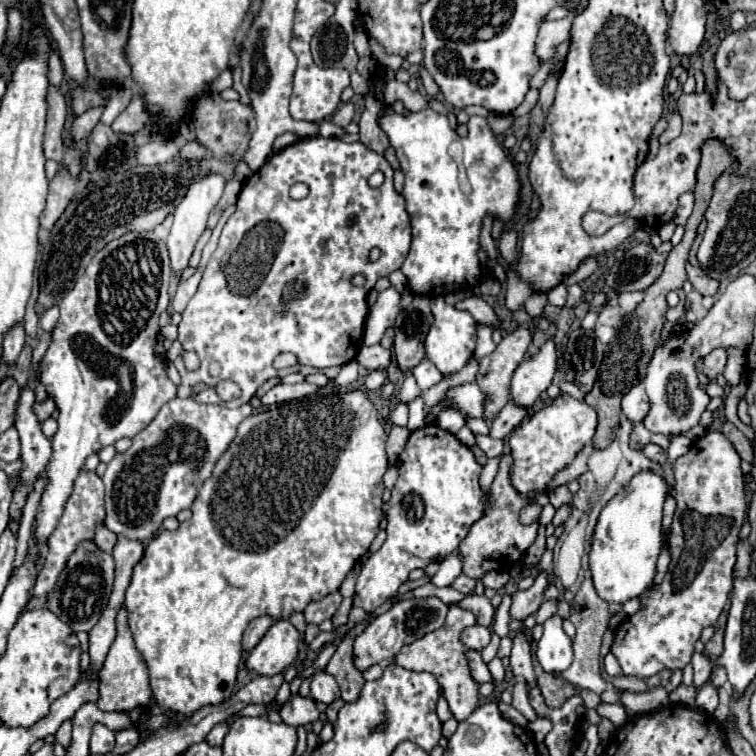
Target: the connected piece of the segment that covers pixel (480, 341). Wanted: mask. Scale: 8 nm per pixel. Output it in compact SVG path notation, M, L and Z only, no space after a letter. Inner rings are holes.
M479 324L479 326L477 326L475 360L481 360L483 356L487 356L487 354L491 354L491 352L495 350L495 342L491 340L491 332L493 332L491 326L485 326L485 324Z

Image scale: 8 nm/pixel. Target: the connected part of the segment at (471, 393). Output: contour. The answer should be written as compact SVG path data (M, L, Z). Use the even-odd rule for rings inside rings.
M461 384L447 392L447 400L455 404L463 414L483 418L483 402L485 394L477 384Z

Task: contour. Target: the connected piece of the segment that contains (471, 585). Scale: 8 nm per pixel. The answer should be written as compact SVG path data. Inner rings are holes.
M459 574L455 580L453 580L453 588L455 590L459 590L459 592L463 592L463 594L471 594L473 590L475 590L475 580L473 578L469 578L469 576L465 576L465 574Z

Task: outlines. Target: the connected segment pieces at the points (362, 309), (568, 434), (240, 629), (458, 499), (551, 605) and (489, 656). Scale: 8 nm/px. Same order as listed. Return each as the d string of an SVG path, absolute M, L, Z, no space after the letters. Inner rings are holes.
M323 136L297 140L295 144L271 154L267 162L245 180L235 206L235 212L231 214L221 232L219 246L203 272L203 280L193 298L189 300L183 312L183 320L179 322L177 340L181 342L183 350L197 352L197 356L201 358L201 366L195 372L187 372L183 356L175 358L175 366L181 374L177 396L195 398L197 402L219 404L225 408L237 408L241 404L247 404L263 382L275 376L283 378L291 372L297 372L299 364L329 368L351 362L361 348L365 316L369 312L369 290L379 278L389 276L403 264L411 244L409 214L405 210L405 198L393 188L393 168L389 166L385 156L365 148L361 142L347 144L341 138ZM377 170L385 174L385 182L379 188L371 188L367 184L367 178ZM295 182L305 182L309 186L307 198L289 198L289 188ZM353 214L357 216L357 222L349 226L349 218ZM243 240L245 248L247 244L251 246L245 252L245 260L239 262L239 268L235 268L231 266L233 256ZM371 248L381 250L381 258L377 262L369 262ZM355 274L365 276L363 286L355 286L351 282ZM281 352L293 352L299 358L299 364L275 370L273 360ZM221 380L237 382L241 388L241 396L233 402L223 402L215 392L215 384ZM195 382L205 382L209 388L191 396L191 386Z
M559 394L541 410L533 412L509 438L513 466L511 484L517 492L545 490L551 478L573 462L573 458L583 450L585 442L591 442L597 428L597 414L585 402L571 398L569 394Z
M353 390L353 392L339 392L339 394L313 394L305 396L301 400L291 400L285 404L279 404L275 410L265 410L259 414L251 414L245 418L239 428L237 436L229 444L227 452L217 460L213 474L209 480L203 482L199 488L199 494L191 506L191 518L181 522L177 530L161 530L145 548L143 558L135 564L131 584L125 594L125 604L129 610L129 628L135 638L137 650L143 654L147 668L149 668L149 682L153 696L157 700L157 706L147 708L147 720L143 724L143 730L139 732L141 738L155 732L157 728L187 718L195 710L199 710L205 704L219 704L227 700L233 694L237 668L241 662L241 636L247 628L247 624L263 614L269 614L273 620L287 620L291 612L303 612L309 602L323 600L331 592L337 592L341 582L345 580L347 572L357 564L357 560L369 550L371 542L375 540L379 532L379 520L381 520L381 502L383 502L383 474L387 470L387 454L385 454L385 440L387 434L383 426L377 420L377 408L369 400L365 390ZM175 710L177 718L167 718L165 712Z
M423 426L411 432L405 450L399 456L399 480L391 490L387 540L379 552L363 564L353 594L353 606L373 612L387 598L395 596L399 586L415 568L451 554L469 528L483 516L487 494L479 488L481 466L473 452L453 434L439 426Z
M545 600L545 602L541 602L535 620L537 620L539 624L543 624L543 622L545 622L547 618L551 618L555 612L557 612L557 600Z
M493 634L493 636L491 636L491 642L481 650L481 658L483 658L485 662L493 660L493 656L497 654L497 648L499 648L499 636Z

